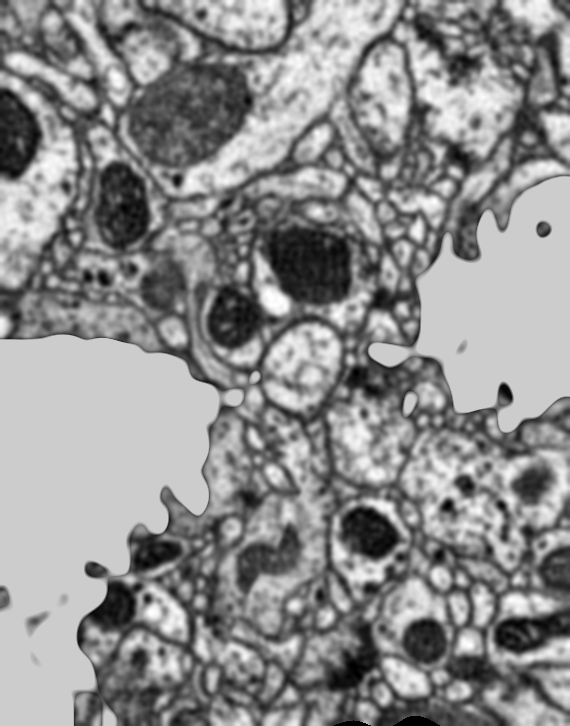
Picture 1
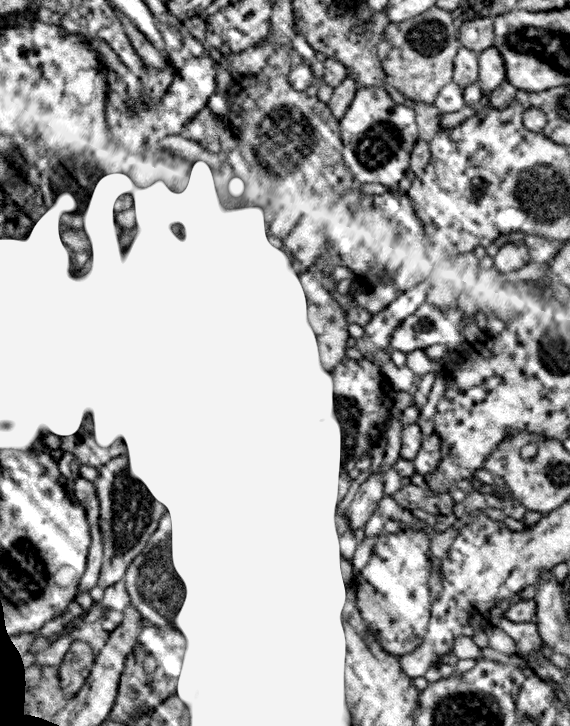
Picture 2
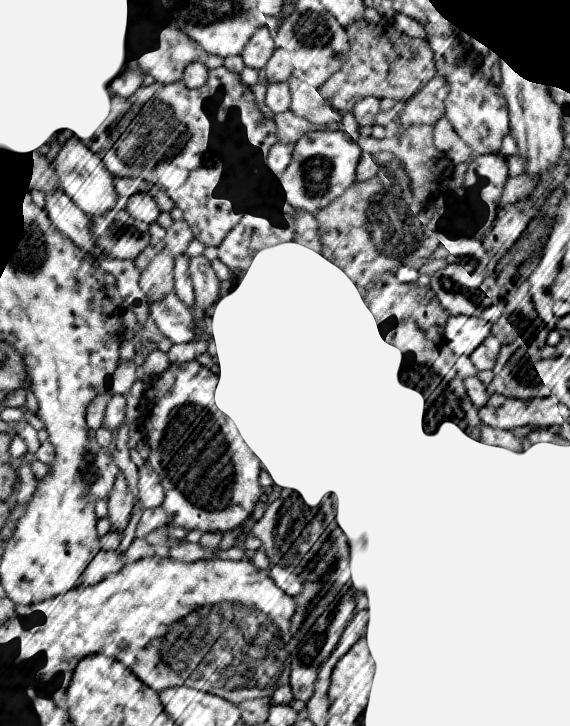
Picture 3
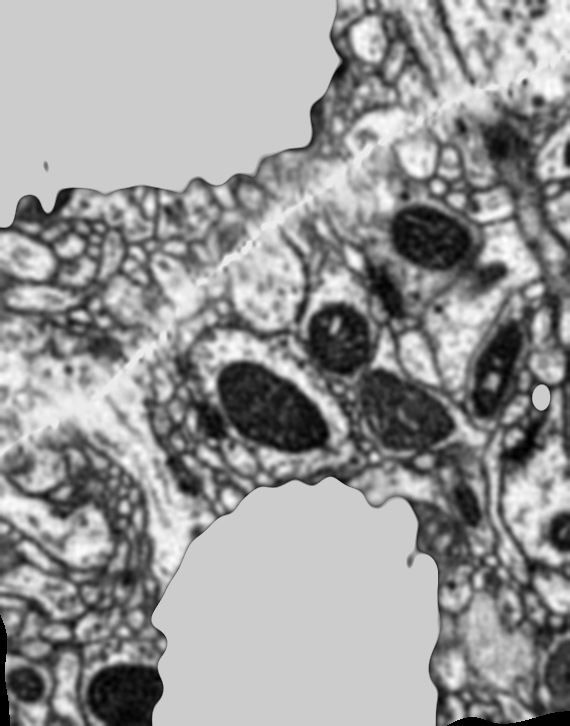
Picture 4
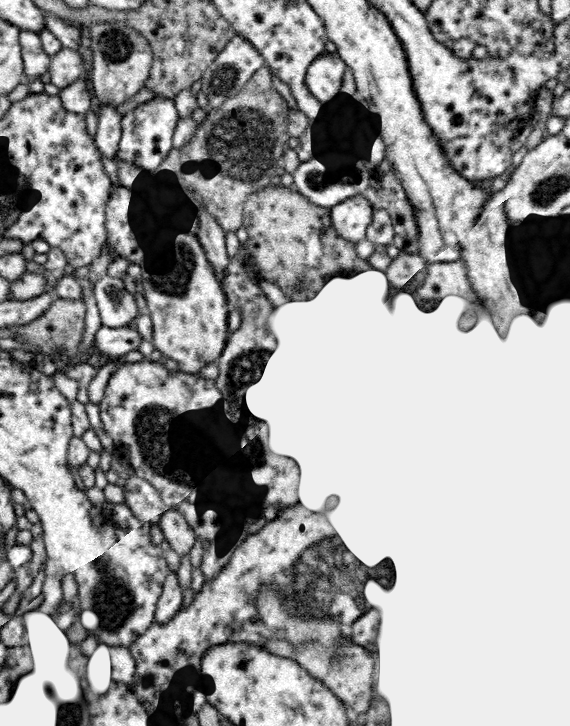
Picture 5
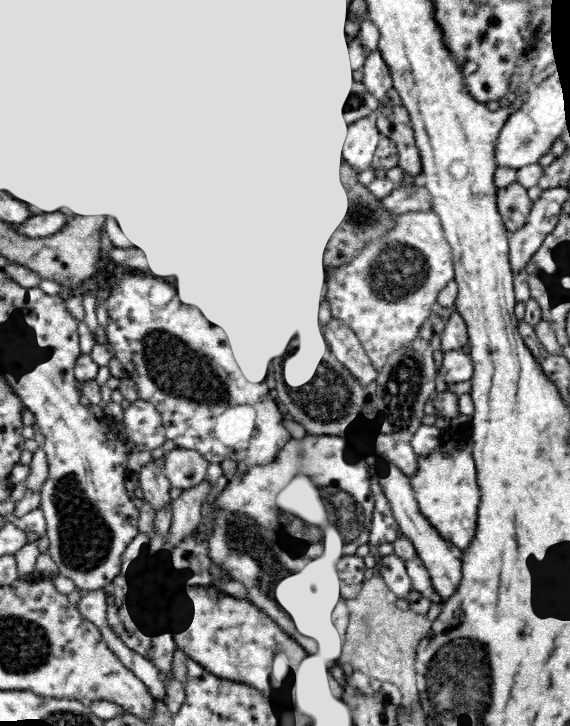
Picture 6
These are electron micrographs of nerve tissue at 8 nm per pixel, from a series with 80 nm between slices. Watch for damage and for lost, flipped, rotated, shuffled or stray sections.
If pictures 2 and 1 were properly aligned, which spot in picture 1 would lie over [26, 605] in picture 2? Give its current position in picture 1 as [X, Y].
[14, 104]

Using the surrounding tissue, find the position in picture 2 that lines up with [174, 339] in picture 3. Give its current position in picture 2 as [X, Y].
[398, 347]

